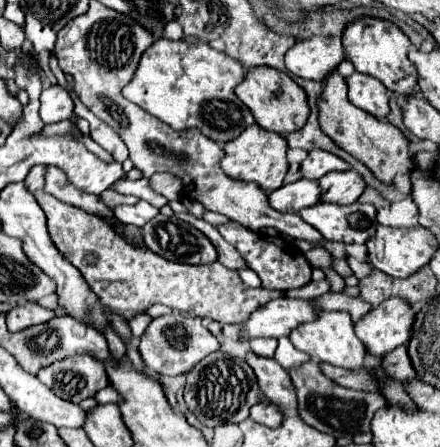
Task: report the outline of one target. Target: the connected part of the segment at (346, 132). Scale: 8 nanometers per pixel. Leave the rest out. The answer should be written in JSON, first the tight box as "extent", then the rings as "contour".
{"extent":[318,72,414,184],"contour":[[[334,72],[324,82],[324,94],[318,100],[322,130],[348,154],[360,160],[382,184],[394,184],[396,174],[410,174],[414,170],[414,154],[408,148],[408,138],[390,122],[380,122],[372,114],[358,110],[346,96],[346,80]]]}

